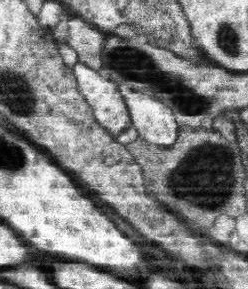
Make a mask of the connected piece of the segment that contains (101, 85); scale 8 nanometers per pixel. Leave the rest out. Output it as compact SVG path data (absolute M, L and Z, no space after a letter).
M81 61L77 62L73 71L99 124L116 136L133 127L126 96L121 93L117 83Z

